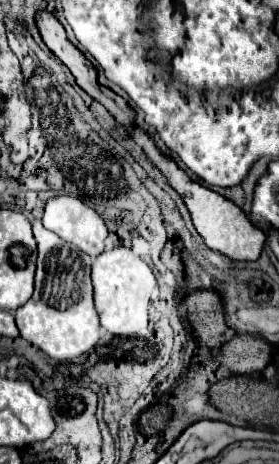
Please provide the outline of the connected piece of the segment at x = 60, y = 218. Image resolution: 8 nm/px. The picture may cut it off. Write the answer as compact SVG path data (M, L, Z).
M53 196L45 204L43 226L91 258L103 252L107 228L103 218L75 196Z

